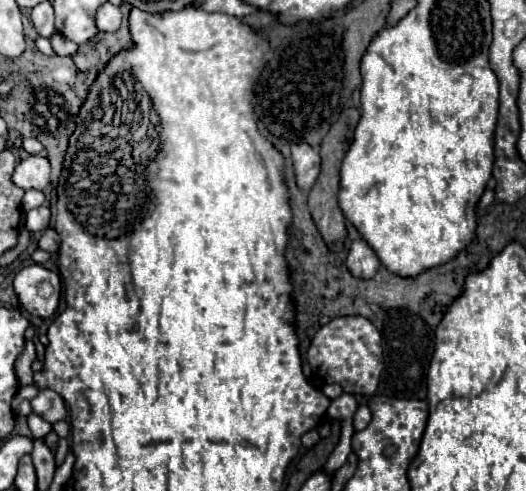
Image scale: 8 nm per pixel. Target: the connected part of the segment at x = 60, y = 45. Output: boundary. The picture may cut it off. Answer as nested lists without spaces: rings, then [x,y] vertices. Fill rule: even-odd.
[[[55,34],[55,36],[51,38],[51,44],[53,44],[53,50],[55,50],[59,56],[73,56],[73,54],[77,54],[77,50],[79,50],[79,46],[77,46],[75,42],[69,44],[69,40],[63,38],[61,34]]]

